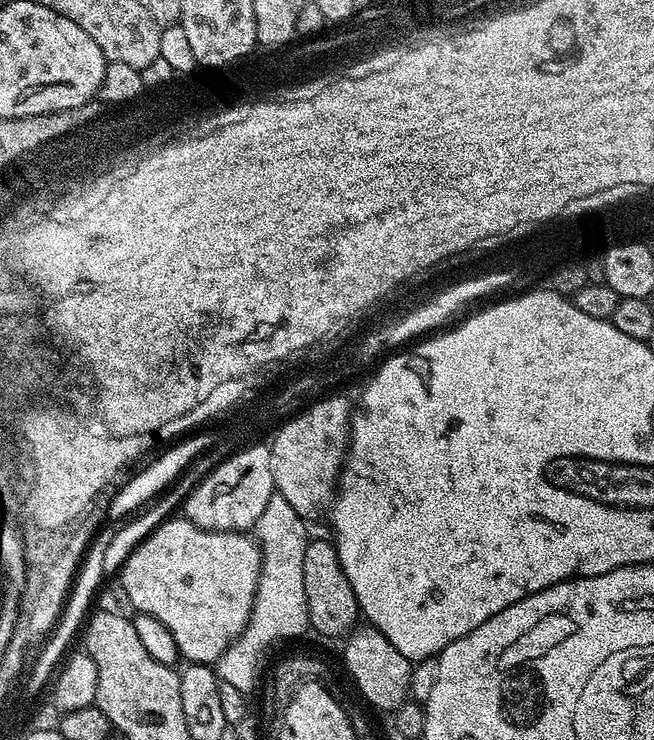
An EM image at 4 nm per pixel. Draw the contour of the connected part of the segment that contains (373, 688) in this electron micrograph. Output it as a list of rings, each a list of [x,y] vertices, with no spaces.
[[[360,626],[343,641],[344,668],[352,675],[356,688],[376,708],[391,710],[405,703],[410,696],[413,661],[407,660],[377,628]]]

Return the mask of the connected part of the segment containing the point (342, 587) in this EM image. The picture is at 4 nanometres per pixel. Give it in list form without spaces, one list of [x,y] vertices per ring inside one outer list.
[[[309,539],[302,562],[302,574],[306,582],[306,610],[311,631],[321,632],[324,636],[347,637],[361,619],[360,607],[356,601],[354,586],[350,586],[350,578],[346,578],[338,562],[336,545],[331,539]]]

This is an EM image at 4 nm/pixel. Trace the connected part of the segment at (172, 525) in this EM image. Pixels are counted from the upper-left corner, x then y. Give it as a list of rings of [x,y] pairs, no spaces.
[[[168,518],[155,525],[128,555],[118,572],[124,596],[137,613],[153,616],[170,630],[181,657],[193,664],[215,665],[217,658],[244,633],[252,613],[260,577],[261,549],[244,532],[211,532],[183,518]]]

